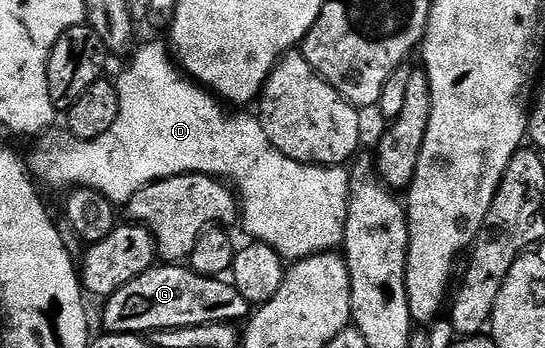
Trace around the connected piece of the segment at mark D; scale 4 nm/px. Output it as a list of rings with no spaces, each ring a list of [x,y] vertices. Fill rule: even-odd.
[[[164,40],[162,41],[149,41],[146,45],[138,44],[135,52],[128,58],[130,61],[129,66],[125,69],[125,74],[119,79],[116,78],[115,84],[119,91],[119,119],[115,119],[111,131],[107,131],[107,135],[99,135],[99,139],[94,141],[81,141],[77,137],[68,135],[62,135],[62,137],[53,137],[54,135],[42,136],[36,142],[36,145],[38,144],[37,150],[30,157],[27,157],[27,165],[31,170],[32,176],[42,186],[44,186],[43,184],[50,185],[53,189],[65,189],[64,191],[72,190],[74,187],[94,189],[99,191],[109,201],[112,201],[114,206],[121,207],[129,202],[131,195],[135,195],[135,191],[139,191],[144,185],[150,185],[152,181],[162,181],[168,177],[178,177],[184,173],[202,173],[208,177],[218,178],[222,182],[235,187],[236,196],[239,198],[239,225],[242,225],[253,236],[250,238],[254,242],[270,245],[286,262],[301,261],[305,257],[310,257],[316,253],[328,253],[336,250],[345,239],[347,207],[349,206],[349,169],[332,165],[304,165],[287,155],[283,155],[274,147],[271,139],[267,139],[267,131],[263,131],[261,122],[256,116],[248,117],[245,114],[248,112],[245,111],[230,111],[205,86],[197,84],[191,77],[186,77],[179,68],[170,46]]]

